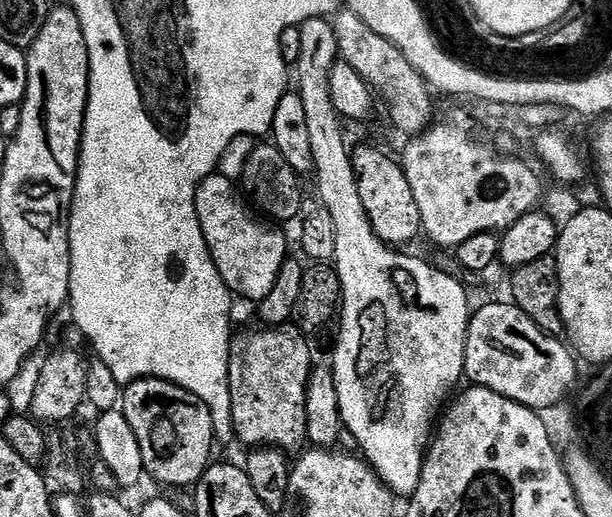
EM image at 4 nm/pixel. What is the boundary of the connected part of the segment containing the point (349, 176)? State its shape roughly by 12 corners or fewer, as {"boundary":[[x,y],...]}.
{"boundary":[[331,20],[294,85],[334,219],[341,423],[397,498],[465,376],[469,290],[384,244],[330,99]]}

